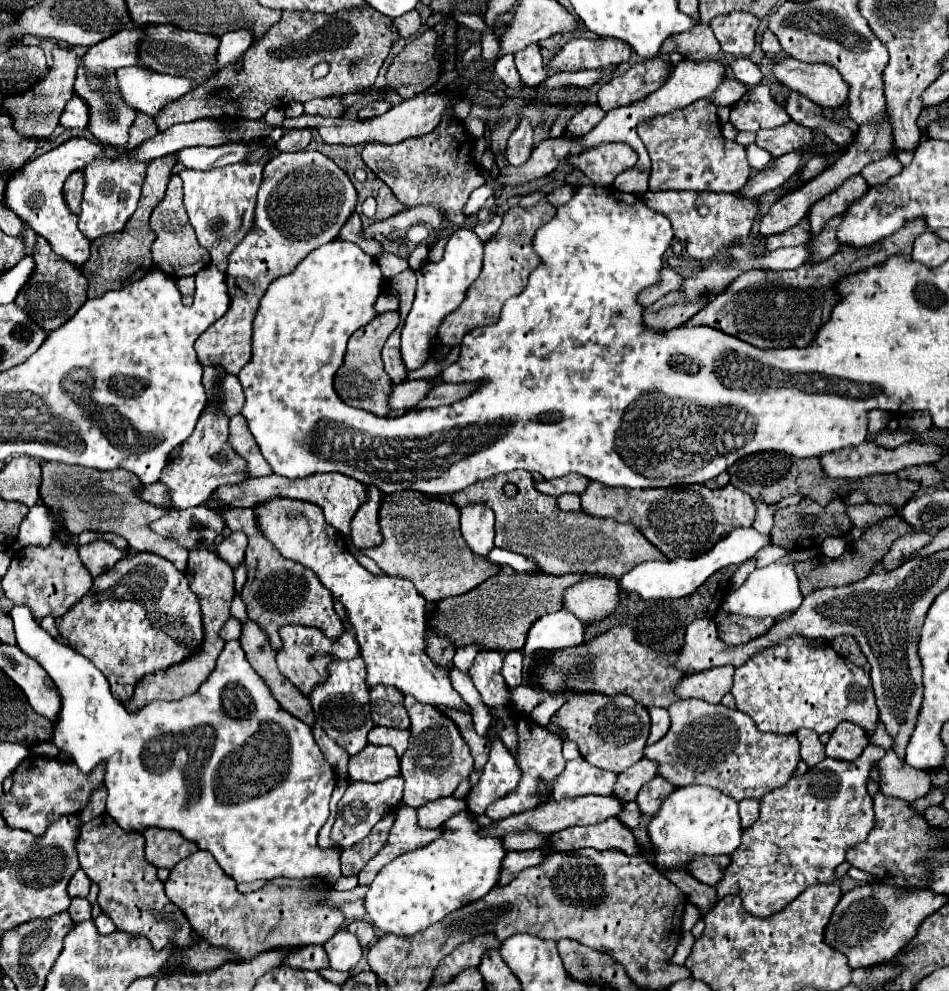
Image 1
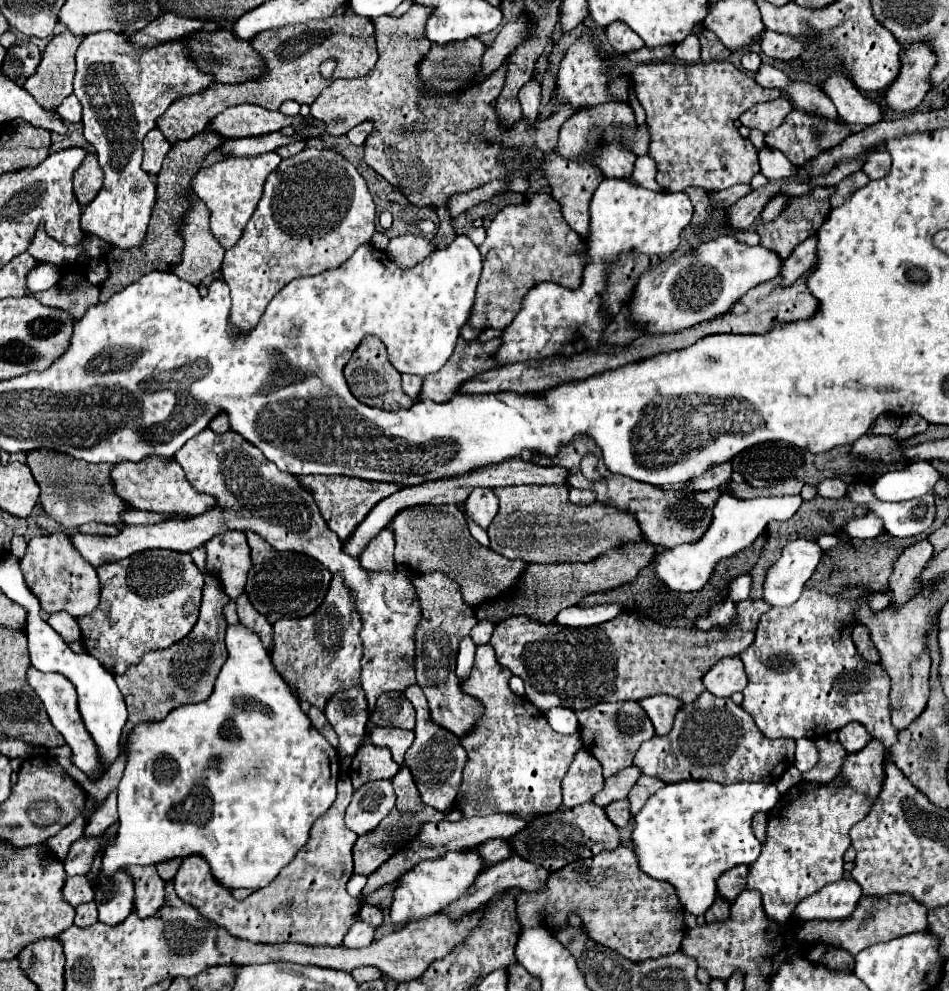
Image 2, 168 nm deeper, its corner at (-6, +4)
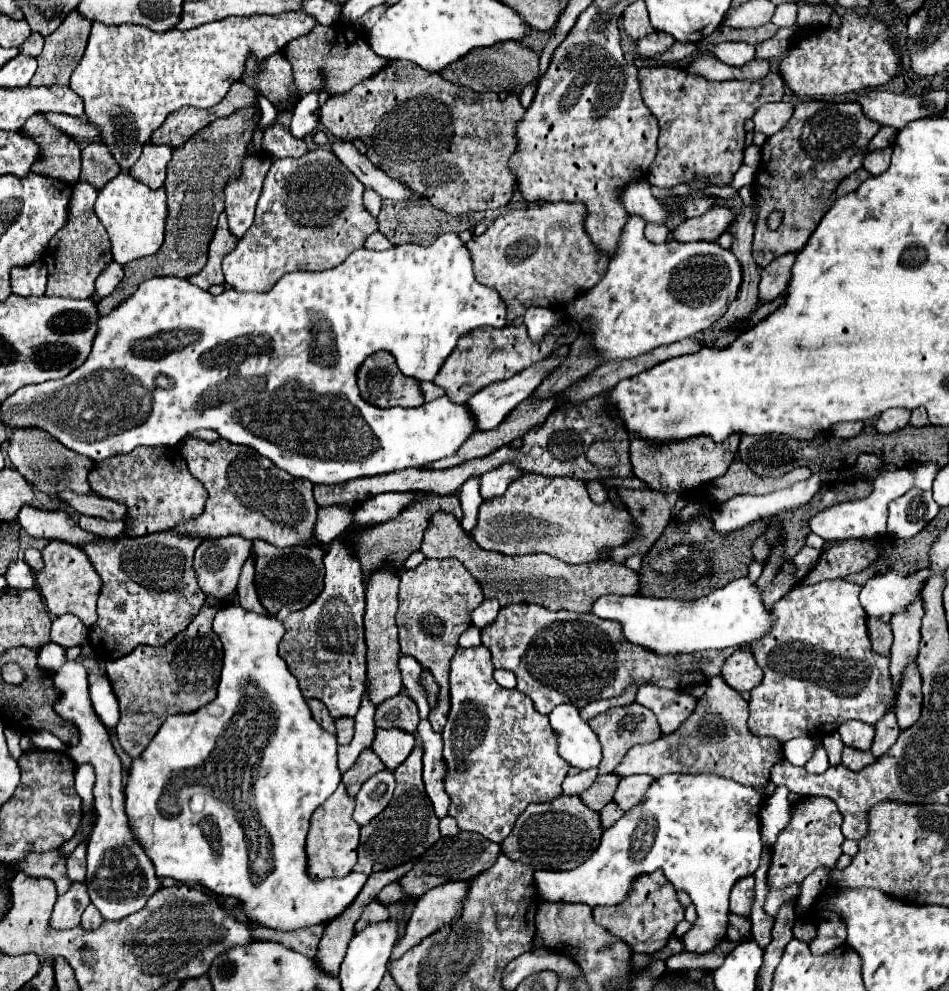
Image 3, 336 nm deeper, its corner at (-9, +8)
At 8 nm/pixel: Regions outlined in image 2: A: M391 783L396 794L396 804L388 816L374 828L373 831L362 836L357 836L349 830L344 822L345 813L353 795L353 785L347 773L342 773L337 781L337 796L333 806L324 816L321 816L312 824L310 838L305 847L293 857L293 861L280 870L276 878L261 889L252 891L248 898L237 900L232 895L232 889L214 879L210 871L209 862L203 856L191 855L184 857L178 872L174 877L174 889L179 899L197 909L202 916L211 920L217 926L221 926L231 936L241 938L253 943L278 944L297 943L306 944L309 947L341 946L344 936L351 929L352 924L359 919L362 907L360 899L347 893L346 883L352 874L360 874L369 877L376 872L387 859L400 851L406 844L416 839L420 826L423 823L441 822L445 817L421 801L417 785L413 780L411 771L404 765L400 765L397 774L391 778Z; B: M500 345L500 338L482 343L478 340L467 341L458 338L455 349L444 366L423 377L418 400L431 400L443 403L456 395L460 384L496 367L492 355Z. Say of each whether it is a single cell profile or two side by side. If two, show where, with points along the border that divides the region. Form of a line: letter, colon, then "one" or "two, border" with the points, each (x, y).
A: two, border (357, 836), (351, 849), (354, 872)
B: one

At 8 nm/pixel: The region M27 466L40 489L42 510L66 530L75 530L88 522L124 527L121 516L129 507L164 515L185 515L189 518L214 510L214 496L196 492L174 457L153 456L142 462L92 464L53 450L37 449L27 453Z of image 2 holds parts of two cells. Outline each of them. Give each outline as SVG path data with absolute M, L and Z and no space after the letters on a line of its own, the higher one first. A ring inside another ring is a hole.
M37 449L27 453L27 466L40 489L42 510L66 530L75 530L88 522L124 527L121 516L129 505L121 499L111 479L113 464L92 464L53 450Z
M153 456L142 462L121 462L114 465L111 479L121 499L131 508L141 511L159 512L164 515L185 515L189 518L214 510L217 499L214 496L196 492L189 485L185 473L174 457L165 459Z

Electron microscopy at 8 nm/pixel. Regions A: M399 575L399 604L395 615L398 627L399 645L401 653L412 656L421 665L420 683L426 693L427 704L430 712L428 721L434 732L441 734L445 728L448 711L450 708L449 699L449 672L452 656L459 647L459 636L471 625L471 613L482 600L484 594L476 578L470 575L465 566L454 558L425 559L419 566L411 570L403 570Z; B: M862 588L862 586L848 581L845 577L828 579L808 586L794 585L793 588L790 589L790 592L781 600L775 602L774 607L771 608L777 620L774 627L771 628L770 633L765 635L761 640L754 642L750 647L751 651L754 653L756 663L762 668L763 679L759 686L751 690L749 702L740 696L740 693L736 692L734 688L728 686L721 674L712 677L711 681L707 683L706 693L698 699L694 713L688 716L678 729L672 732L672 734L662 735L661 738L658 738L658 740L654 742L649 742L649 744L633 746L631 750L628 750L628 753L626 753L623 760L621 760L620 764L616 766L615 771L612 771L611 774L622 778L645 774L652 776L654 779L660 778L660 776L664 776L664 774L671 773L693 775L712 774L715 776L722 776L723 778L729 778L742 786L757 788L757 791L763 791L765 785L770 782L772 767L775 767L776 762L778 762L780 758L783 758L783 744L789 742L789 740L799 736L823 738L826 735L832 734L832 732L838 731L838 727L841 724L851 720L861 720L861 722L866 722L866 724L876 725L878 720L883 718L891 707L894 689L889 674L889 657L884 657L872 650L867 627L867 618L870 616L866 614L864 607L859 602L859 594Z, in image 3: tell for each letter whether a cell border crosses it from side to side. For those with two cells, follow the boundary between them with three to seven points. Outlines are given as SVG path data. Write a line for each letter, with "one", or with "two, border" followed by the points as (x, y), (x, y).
A: two, border (421, 668), (426, 669), (438, 685), (435, 706), (430, 708)
B: two, border (749, 702), (746, 721), (747, 728), (755, 735), (773, 737), (782, 744)

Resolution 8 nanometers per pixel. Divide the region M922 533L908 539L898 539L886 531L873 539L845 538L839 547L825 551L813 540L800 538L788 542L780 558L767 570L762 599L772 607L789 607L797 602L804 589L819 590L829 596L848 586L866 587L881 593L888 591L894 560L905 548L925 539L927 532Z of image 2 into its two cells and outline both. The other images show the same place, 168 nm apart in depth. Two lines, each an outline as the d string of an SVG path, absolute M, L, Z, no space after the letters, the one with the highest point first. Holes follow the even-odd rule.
M886 531L873 539L845 538L844 543L841 543L839 547L823 551L819 564L811 578L805 583L804 589L819 590L829 596L836 595L841 588L848 586L866 587L866 589L881 593L888 591L888 579L894 560L905 551L905 548L925 539L927 532L922 533L908 539L898 539Z
M800 538L788 542L783 547L780 558L767 570L763 582L763 601L769 603L769 606L772 607L789 607L795 604L803 593L805 583L815 572L823 551L817 541Z

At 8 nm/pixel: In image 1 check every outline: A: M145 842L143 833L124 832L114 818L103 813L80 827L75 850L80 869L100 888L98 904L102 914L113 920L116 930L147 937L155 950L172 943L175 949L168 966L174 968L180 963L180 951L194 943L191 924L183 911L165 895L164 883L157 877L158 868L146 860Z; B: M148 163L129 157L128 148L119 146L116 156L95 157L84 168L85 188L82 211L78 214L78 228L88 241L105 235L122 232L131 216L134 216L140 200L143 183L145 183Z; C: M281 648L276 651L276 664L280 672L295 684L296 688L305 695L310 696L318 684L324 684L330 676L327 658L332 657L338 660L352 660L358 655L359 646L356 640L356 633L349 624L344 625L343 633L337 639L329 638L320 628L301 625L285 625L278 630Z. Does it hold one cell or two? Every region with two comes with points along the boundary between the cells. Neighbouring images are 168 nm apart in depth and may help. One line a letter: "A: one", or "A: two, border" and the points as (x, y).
A: one
B: one
C: one

